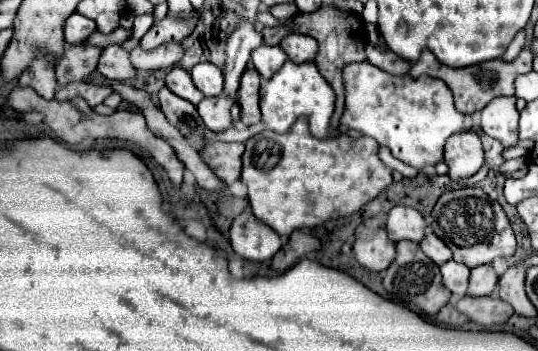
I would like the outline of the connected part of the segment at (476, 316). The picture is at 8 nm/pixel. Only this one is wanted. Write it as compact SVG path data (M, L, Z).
M495 295L463 297L457 301L457 309L459 309L459 313L467 315L469 321L483 325L483 327L503 325L513 315L513 307Z

